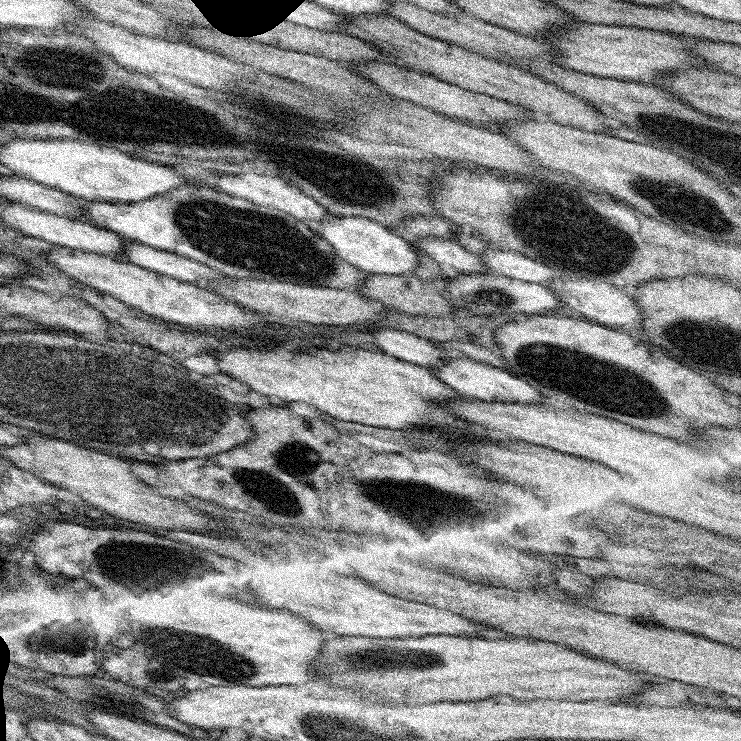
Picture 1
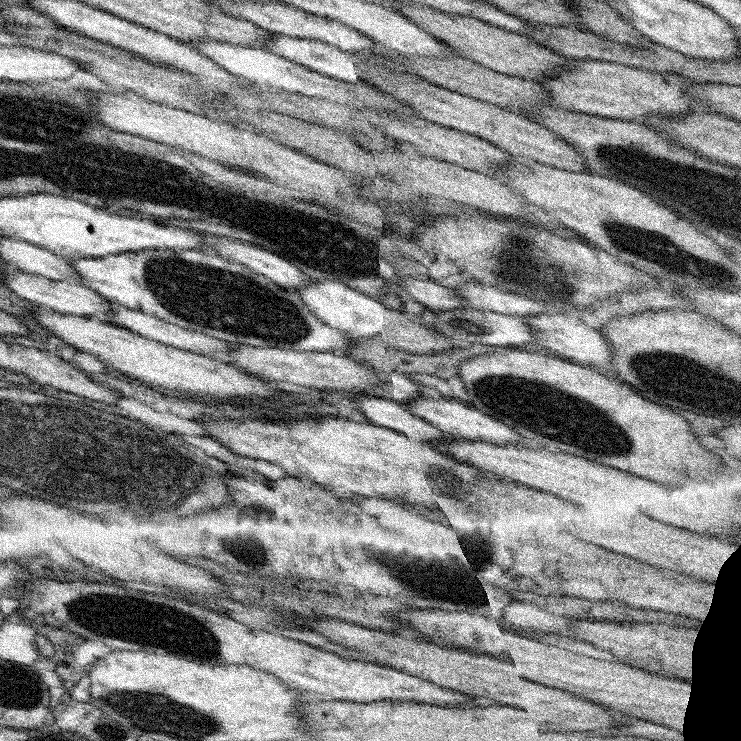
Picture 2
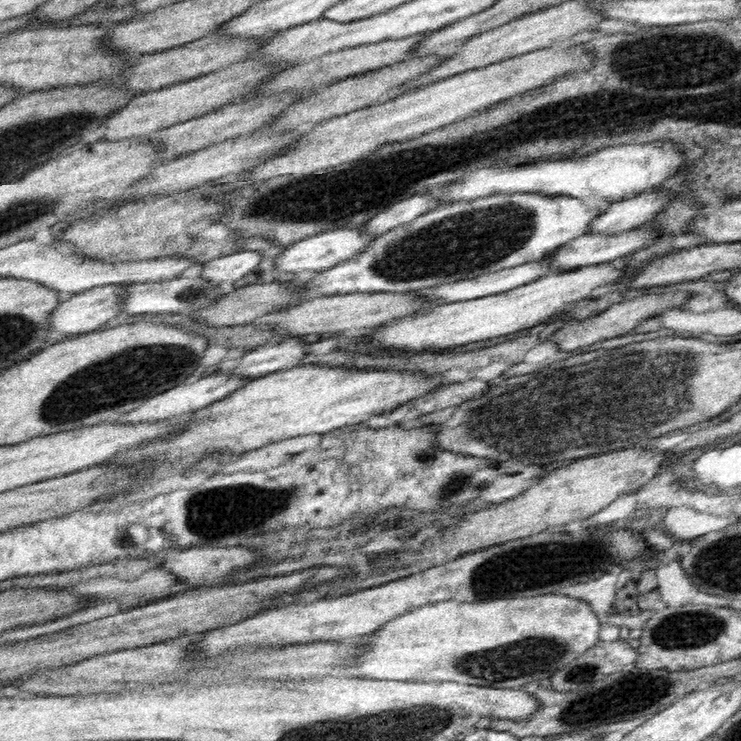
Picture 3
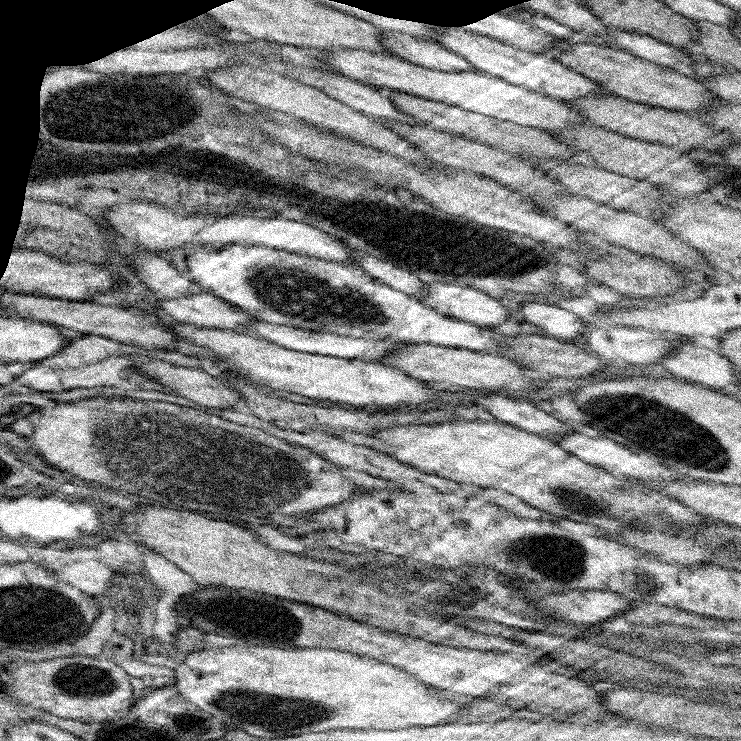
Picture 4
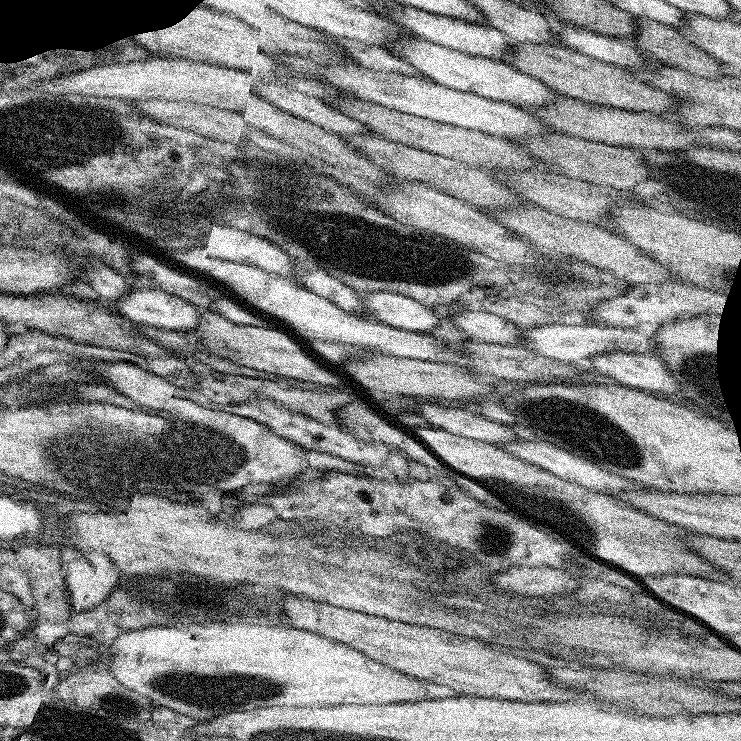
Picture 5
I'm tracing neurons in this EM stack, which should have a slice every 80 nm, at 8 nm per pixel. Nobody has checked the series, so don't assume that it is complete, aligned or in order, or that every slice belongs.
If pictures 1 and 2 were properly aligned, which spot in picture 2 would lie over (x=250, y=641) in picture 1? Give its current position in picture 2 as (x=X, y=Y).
(x=203, y=701)

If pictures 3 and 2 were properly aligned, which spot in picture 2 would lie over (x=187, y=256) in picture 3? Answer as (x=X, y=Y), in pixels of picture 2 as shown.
(x=490, y=289)

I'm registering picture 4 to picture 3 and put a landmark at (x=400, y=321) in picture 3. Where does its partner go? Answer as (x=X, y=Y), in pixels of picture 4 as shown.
(x=368, y=372)

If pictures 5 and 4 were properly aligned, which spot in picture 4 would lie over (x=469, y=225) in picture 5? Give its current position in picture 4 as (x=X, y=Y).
(x=552, y=224)

